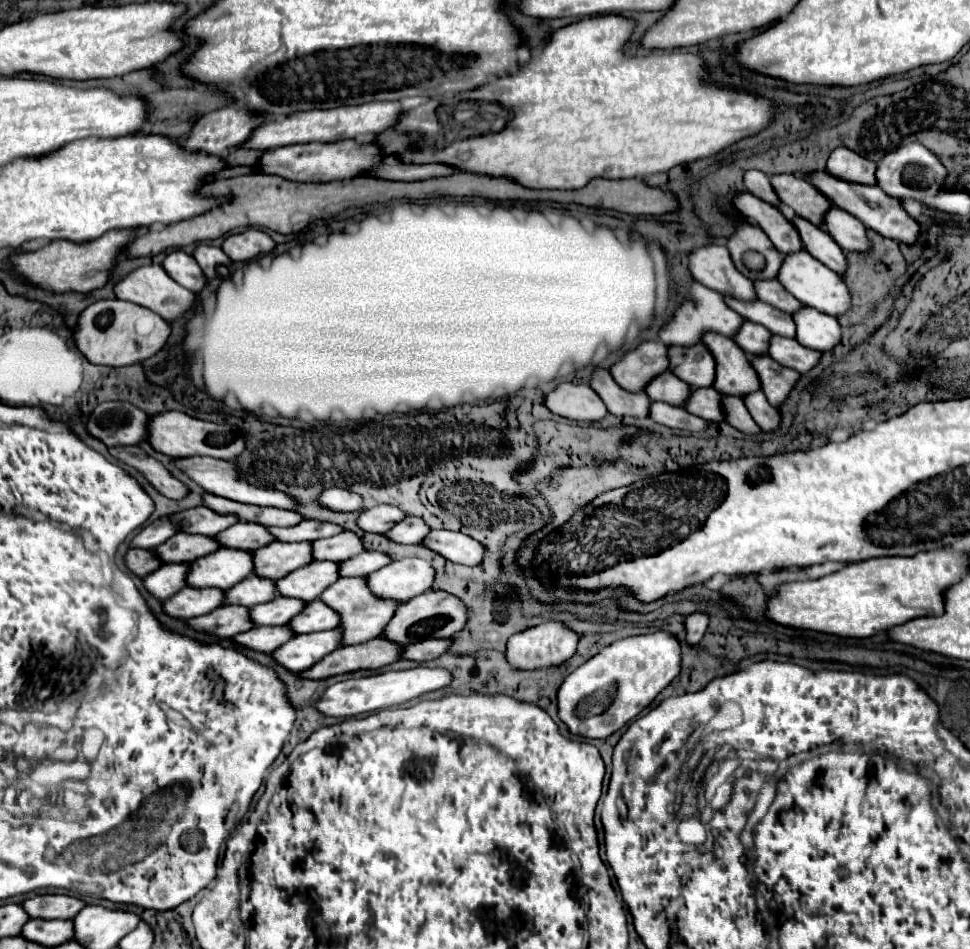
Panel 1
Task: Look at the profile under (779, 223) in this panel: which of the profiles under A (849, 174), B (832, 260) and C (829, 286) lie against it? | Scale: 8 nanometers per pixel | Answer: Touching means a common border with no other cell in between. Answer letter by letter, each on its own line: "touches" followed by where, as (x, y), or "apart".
A: apart
B: touches (798, 233)
C: touches (792, 251)

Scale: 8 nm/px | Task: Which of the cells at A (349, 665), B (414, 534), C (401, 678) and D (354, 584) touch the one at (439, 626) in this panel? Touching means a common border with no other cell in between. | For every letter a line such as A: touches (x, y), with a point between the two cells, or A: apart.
A: touches (392, 641)
B: apart
C: apart
D: touches (389, 621)

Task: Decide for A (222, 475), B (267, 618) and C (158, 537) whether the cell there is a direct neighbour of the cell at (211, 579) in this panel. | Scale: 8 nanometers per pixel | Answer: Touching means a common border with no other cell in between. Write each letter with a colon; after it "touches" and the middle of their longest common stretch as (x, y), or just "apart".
A: apart
B: apart
C: apart

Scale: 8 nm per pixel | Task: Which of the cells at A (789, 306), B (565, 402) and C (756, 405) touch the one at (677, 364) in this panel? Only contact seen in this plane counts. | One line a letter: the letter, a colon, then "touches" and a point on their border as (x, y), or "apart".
A: apart
B: apart
C: apart

